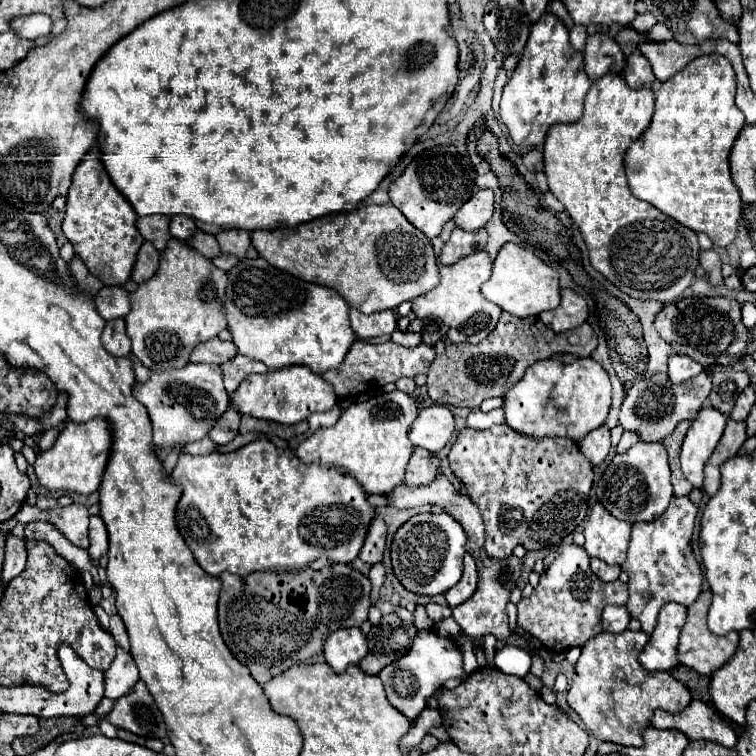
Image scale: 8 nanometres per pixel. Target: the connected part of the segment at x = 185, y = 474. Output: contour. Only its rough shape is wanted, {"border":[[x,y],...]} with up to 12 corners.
{"border":[[269,440],[183,454],[177,530],[211,576],[353,562],[355,476]]}

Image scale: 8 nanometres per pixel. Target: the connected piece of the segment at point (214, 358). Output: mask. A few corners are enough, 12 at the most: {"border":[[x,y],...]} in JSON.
{"border":[[219,338],[193,348],[189,362],[223,364],[237,354],[233,342]]}

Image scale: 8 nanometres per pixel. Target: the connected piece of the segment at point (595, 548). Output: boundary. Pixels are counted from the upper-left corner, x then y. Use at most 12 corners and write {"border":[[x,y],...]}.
{"border":[[599,502],[585,524],[585,550],[607,564],[623,564],[631,524]]}

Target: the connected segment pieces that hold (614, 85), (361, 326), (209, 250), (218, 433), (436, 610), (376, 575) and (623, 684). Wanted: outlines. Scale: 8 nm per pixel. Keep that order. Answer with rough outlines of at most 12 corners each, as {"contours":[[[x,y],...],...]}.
{"contours":[[[595,80],[553,124],[549,190],[621,292],[675,302],[697,234],[631,194],[651,88]],[[351,308],[351,328],[359,338],[393,334],[393,310],[363,314]],[[195,232],[187,240],[209,260],[221,254],[219,244],[209,232]],[[229,408],[211,430],[215,444],[229,444],[239,434],[241,414]],[[435,602],[425,606],[433,622],[451,616],[449,606]],[[383,564],[371,566],[372,584],[371,602],[380,598],[379,588],[385,580]],[[645,632],[583,646],[567,704],[603,742],[643,746],[689,690],[641,668]]]}

